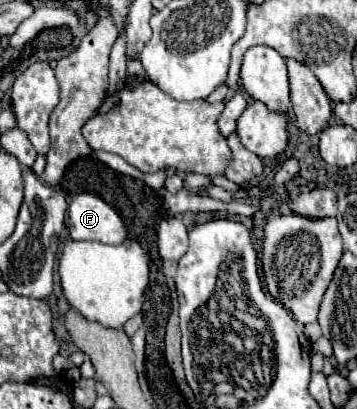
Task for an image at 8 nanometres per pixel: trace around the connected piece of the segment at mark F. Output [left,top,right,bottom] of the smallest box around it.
[68,193,126,245]

